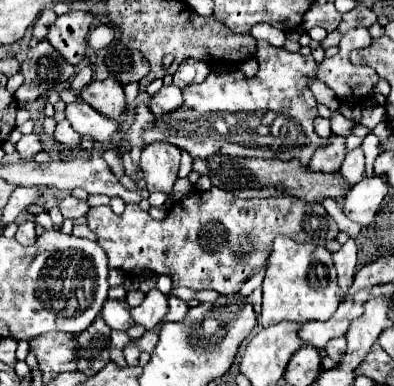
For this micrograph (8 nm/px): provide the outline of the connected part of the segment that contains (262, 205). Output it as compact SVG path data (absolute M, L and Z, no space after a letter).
M212 187L210 191L196 191L194 195L180 199L162 221L152 219L138 205L126 205L122 215L114 215L112 209L92 207L88 211L88 227L98 235L98 245L108 255L108 267L120 269L130 277L136 277L144 271L168 273L174 279L174 287L182 285L192 291L216 291L220 295L238 293L242 283L258 273L272 253L272 241L276 235L288 235L298 243L326 245L336 239L338 225L326 213L322 205L310 205L292 197L276 199L236 199L228 191Z

